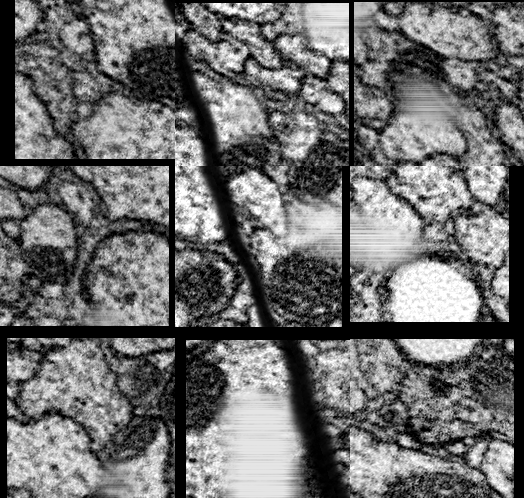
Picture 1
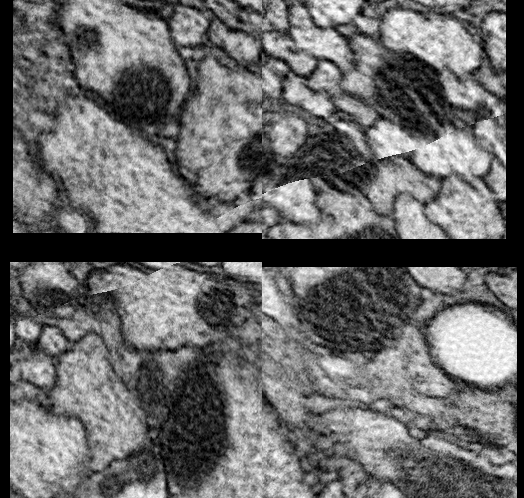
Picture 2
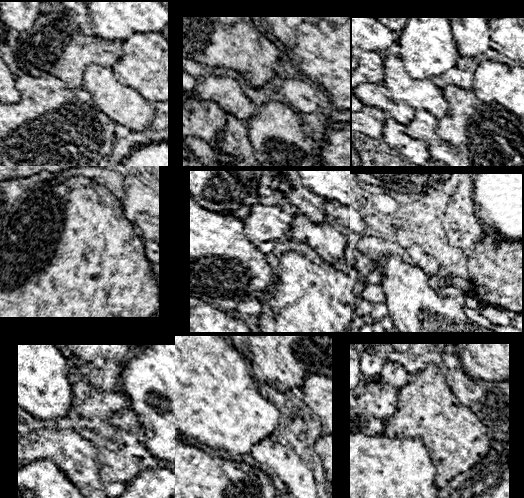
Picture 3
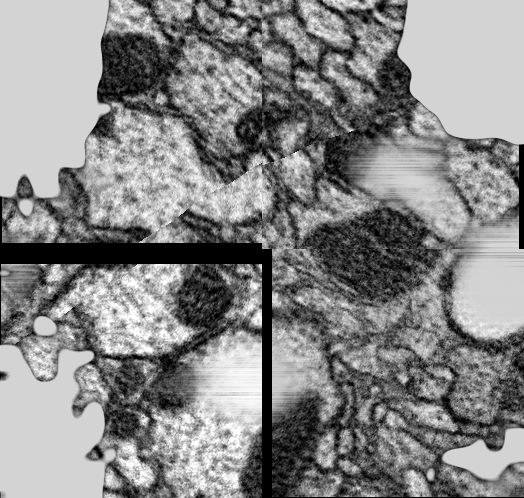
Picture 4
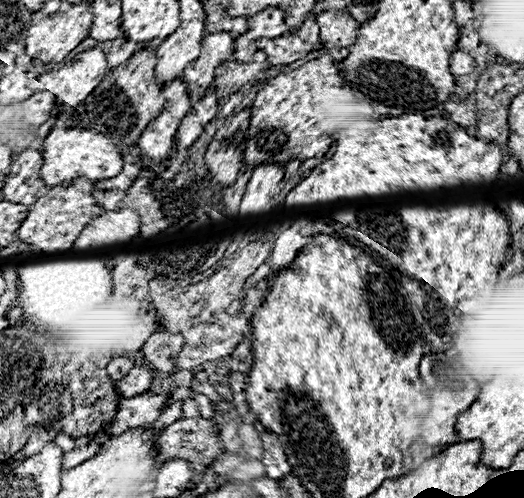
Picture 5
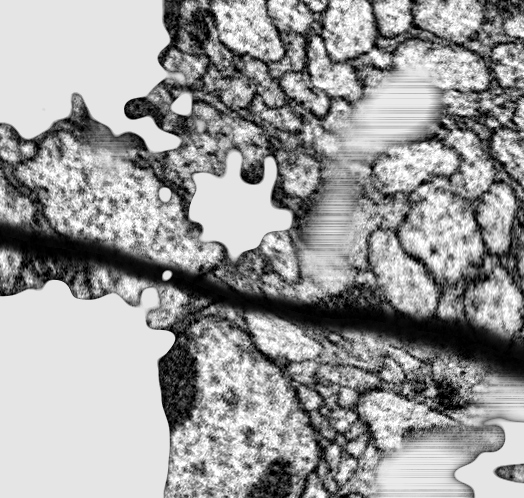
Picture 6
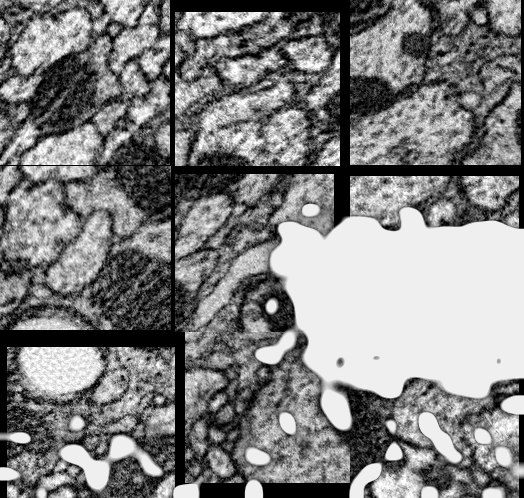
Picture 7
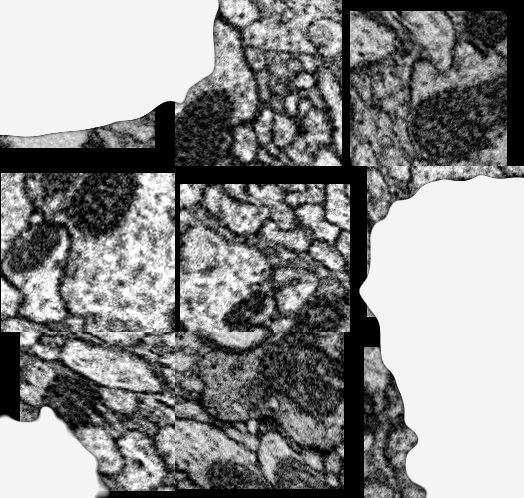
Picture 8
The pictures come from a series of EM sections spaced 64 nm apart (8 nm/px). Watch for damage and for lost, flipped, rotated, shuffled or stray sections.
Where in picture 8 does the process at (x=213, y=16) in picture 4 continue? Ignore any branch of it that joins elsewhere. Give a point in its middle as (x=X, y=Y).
(x=248, y=220)

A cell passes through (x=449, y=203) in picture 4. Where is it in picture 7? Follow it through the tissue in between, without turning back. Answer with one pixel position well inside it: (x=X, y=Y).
(x=84, y=261)

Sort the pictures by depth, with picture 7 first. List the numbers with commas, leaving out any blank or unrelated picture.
7, 2, 3, 6, 1, 8, 5, 4

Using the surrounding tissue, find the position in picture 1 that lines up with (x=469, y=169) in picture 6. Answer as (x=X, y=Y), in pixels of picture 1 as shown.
(x=479, y=153)

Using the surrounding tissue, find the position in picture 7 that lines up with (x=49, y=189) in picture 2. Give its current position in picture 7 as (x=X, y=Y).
(x=469, y=158)

